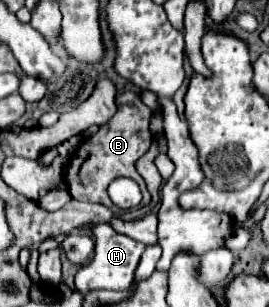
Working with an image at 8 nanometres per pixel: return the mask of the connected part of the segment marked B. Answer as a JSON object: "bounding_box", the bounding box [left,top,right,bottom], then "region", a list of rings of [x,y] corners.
{"bounding_box":[66,93,152,209],"region":[[[122,93],[116,97],[116,115],[100,127],[100,131],[94,137],[88,137],[78,151],[72,155],[68,171],[66,171],[66,181],[68,181],[68,189],[72,193],[74,199],[78,201],[88,201],[88,203],[102,203],[106,207],[112,209],[110,197],[106,193],[106,187],[110,185],[110,181],[114,181],[116,177],[130,177],[134,179],[140,189],[142,189],[142,203],[140,205],[148,205],[150,203],[150,193],[146,189],[144,179],[140,177],[140,173],[136,171],[136,161],[150,149],[152,145],[152,133],[150,133],[150,117],[152,117],[152,109],[146,107],[140,99],[140,93]]]}

